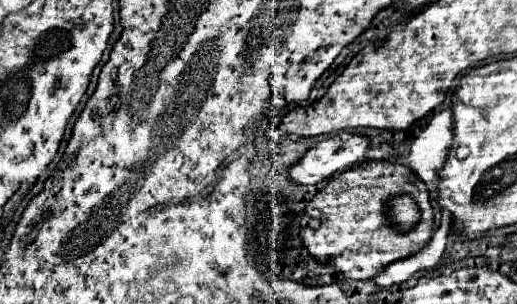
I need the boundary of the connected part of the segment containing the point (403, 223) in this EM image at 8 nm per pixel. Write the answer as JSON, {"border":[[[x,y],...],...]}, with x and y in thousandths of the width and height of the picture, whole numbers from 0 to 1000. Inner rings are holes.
{"border":[[[768,638],[768,645],[760,645],[749,664],[745,691],[749,691],[749,730],[760,750],[768,750],[772,763],[779,763],[779,770],[787,770],[791,750],[803,750],[803,737],[814,717],[810,684],[807,684],[803,658],[791,638]]]}

